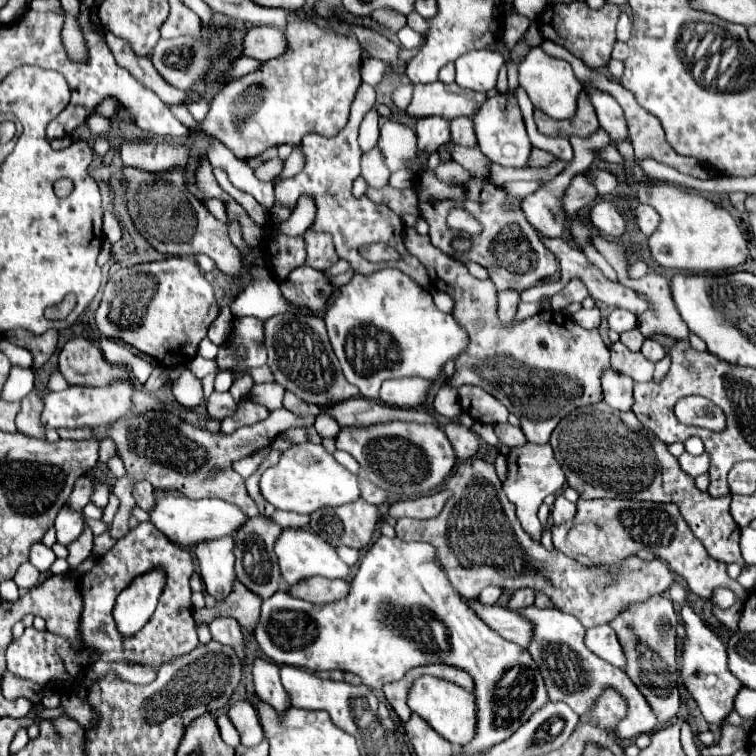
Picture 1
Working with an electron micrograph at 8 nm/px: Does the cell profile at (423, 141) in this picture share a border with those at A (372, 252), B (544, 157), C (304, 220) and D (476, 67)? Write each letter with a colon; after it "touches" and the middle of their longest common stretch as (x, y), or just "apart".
A: apart
B: apart
C: apart
D: apart

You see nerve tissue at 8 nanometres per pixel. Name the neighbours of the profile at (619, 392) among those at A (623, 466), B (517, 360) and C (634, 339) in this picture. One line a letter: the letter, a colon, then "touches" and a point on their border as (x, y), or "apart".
A: touches (614, 407)
B: touches (601, 383)
C: apart

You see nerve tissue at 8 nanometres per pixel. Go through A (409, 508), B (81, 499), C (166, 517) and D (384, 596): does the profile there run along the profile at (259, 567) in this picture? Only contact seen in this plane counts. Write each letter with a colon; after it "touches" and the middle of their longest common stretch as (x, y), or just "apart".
A: apart
B: apart
C: touches (242, 526)
D: touches (274, 592)

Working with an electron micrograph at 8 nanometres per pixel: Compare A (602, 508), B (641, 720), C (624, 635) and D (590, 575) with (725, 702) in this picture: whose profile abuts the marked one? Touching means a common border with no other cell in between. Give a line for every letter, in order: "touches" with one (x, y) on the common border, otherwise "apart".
A: touches (684, 585)
B: apart
C: touches (676, 604)
D: touches (670, 586)

